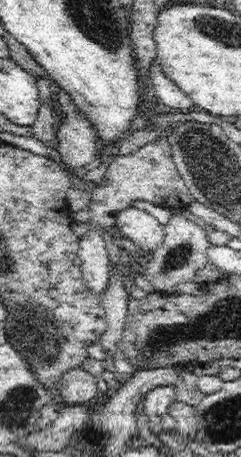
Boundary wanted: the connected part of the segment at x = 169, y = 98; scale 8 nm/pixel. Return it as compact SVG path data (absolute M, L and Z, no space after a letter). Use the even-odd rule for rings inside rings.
M155 60L150 66L149 72L156 98L161 100L163 104L171 108L179 108L181 112L187 112L195 106L193 99L181 91L177 84L165 75L159 61Z

